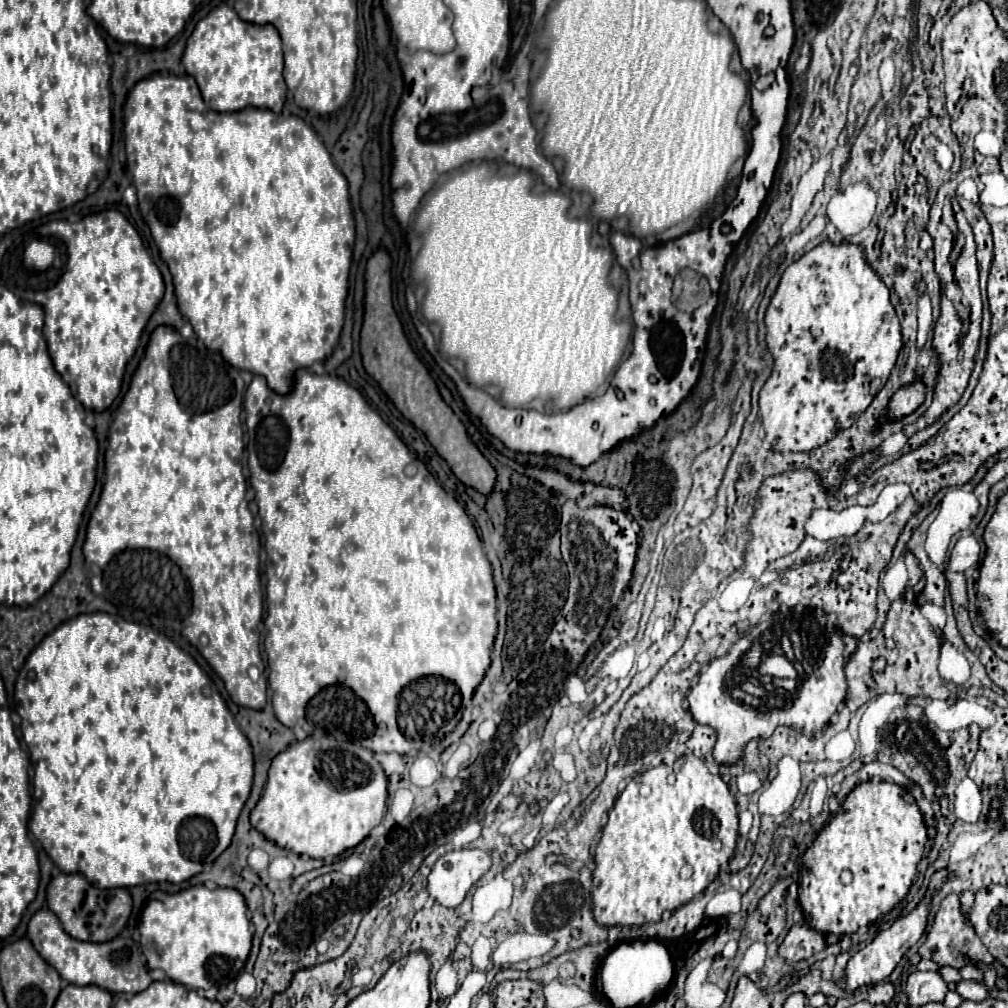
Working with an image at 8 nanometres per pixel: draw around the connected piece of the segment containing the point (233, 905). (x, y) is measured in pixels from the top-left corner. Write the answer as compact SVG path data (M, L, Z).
M206 885L172 895L154 891L142 911L140 947L150 969L162 969L168 979L188 989L228 985L238 977L252 947L244 897L236 889L208 889Z

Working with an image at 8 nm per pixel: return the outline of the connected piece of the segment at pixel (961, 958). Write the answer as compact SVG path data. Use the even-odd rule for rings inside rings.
M948 895L936 917L934 917L934 925L932 929L926 933L926 941L920 945L918 953L922 955L922 959L932 959L940 965L952 965L956 969L964 967L966 963L976 963L978 959L984 961L984 963L992 963L994 957L988 953L988 949L984 947L984 943L978 939L978 935L974 933L974 929L970 929L966 923L964 923L964 917L960 913L960 901L958 901L958 895ZM952 943L954 943L954 953L952 953ZM962 943L964 943L964 953L962 953Z

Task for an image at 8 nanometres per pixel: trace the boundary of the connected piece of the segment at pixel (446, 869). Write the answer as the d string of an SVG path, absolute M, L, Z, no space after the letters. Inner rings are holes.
M454 849L434 863L426 889L436 903L458 907L468 889L490 869L490 865L490 853L482 849Z

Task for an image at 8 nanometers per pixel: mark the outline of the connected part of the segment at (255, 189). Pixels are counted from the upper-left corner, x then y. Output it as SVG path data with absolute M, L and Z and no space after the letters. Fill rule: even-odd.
M152 73L154 79L140 79L126 97L124 103L124 137L126 137L126 159L132 173L138 203L144 221L148 223L152 237L160 249L160 257L168 265L174 277L174 293L178 309L188 317L196 335L208 349L220 351L222 357L238 369L264 375L268 387L278 393L288 393L292 387L292 373L302 367L310 367L314 361L324 361L338 343L342 321L344 321L344 299L348 291L348 269L354 247L354 219L350 209L350 195L346 177L332 163L332 157L316 131L300 117L284 117L270 109L246 107L234 113L210 111L192 75L160 75Z

